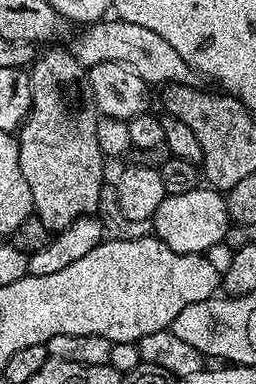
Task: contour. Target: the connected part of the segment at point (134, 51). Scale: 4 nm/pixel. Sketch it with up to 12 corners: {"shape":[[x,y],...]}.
{"shape":[[118,19],[82,30],[85,67],[116,61],[148,86],[197,74],[157,31]]}

